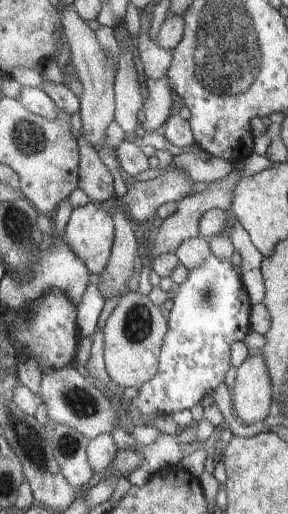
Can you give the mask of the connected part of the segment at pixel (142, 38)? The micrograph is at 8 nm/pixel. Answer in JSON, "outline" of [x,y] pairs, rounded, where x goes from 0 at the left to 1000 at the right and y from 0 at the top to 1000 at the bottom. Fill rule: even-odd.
{"outline":[[[497,58],[483,60],[476,82],[483,82],[483,101],[490,101],[497,136],[510,152],[524,152],[524,156],[573,152],[594,128],[601,99],[566,97],[538,89],[538,84],[514,76],[514,66]]]}

